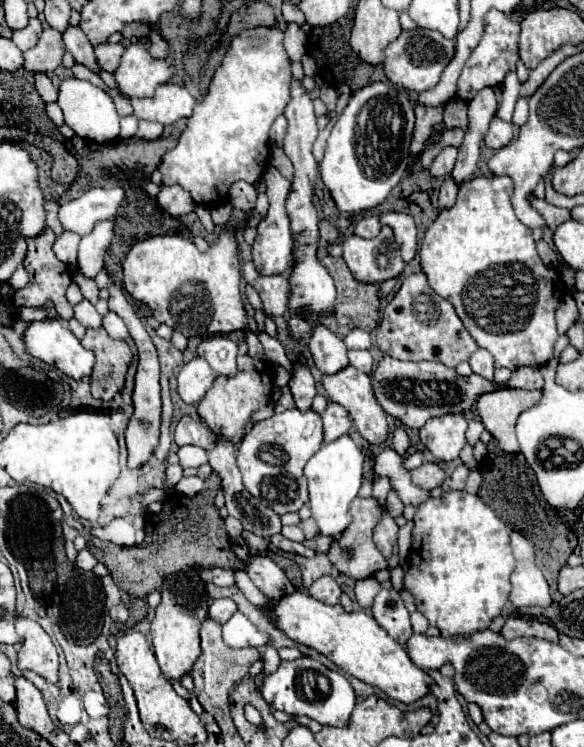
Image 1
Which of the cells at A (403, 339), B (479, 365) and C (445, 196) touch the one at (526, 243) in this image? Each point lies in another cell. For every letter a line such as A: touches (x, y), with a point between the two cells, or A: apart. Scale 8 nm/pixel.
A: touches (453, 306)
B: touches (491, 354)
C: touches (455, 198)

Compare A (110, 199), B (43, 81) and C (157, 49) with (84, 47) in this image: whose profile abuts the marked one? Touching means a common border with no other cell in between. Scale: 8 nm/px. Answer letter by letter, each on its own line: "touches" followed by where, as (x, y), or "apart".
A: apart
B: apart
C: apart

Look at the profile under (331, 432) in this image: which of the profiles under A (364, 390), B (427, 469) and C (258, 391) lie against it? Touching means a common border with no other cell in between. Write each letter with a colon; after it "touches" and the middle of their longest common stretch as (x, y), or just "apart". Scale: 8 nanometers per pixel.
A: touches (345, 408)
B: apart
C: apart

